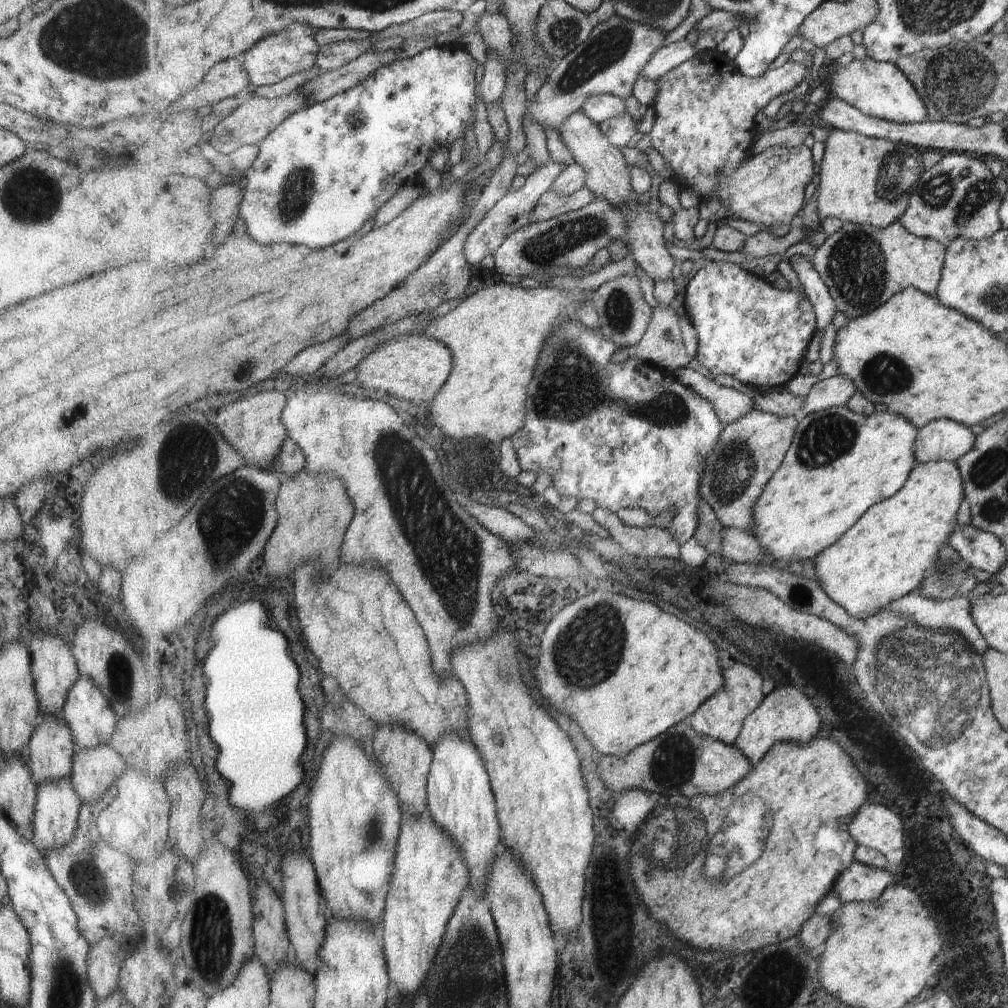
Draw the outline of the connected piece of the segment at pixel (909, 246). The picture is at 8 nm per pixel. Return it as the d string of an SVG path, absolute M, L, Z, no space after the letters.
M846 222L839 233L827 237L817 248L811 262L829 288L838 310L853 320L881 308L895 294L910 287L935 296L944 250L937 240L915 235L899 222L885 229Z

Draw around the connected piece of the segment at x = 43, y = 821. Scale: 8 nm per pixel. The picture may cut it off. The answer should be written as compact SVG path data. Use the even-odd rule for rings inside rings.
M68 776L53 780L49 783L42 783L37 785L36 792L36 802L34 806L34 814L32 821L32 837L29 839L32 846L43 856L45 852L55 851L59 849L62 845L70 842L73 837L76 828L76 819L80 810L81 802L77 799L75 792L73 792L72 787L69 785Z

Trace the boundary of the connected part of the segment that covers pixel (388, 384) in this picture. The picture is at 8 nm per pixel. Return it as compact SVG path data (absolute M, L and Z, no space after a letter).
M421 332L398 335L379 346L356 367L357 380L353 386L394 395L399 400L407 400L412 407L421 402L433 402L437 394L452 377L452 351L436 339L428 338Z

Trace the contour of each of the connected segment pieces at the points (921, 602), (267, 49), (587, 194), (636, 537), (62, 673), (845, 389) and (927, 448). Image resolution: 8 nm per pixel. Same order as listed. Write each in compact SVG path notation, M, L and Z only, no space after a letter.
M987 580L980 582L968 592L967 595L955 595L949 594L946 599L938 599L933 600L933 598L926 598L922 596L918 592L913 592L907 594L904 598L899 598L896 602L891 602L887 608L885 608L885 612L895 612L901 616L901 618L907 618L909 620L913 620L917 624L917 626L925 626L926 629L933 630L957 630L957 634L961 634L965 638L965 642L969 642L969 646L973 646L973 650L977 652L977 654L983 654L985 650L987 650L987 646L985 640L983 640L983 636L979 633L979 630L973 624L973 620L971 620L971 598L975 598L975 596L982 596L991 591L992 587L996 583L989 583Z
M291 22L283 32L261 38L261 41L257 42L251 50L247 50L240 59L245 64L245 70L253 85L256 87L271 86L317 65L320 48L313 34L313 26L303 24L303 22Z
M585 186L579 192L565 196L549 190L543 194L543 197L537 202L535 210L530 215L533 223L549 221L560 215L581 210L597 200L597 194L589 186Z
M597 506L593 514L595 520L601 524L606 530L611 532L611 537L625 550L629 552L631 556L637 556L637 558L669 558L669 560L681 558L680 545L675 541L675 538L671 536L668 528L663 526L655 526L650 528L636 528L624 524L619 519L617 513L607 510L607 508L601 508Z
M39 634L27 644L27 650L31 654L31 675L33 678L34 694L38 703L38 710L43 716L58 714L64 706L67 690L77 680L78 671L75 660L71 655L71 646L67 646L57 636L45 636Z
M837 375L821 380L805 397L803 413L807 416L827 408L846 406L855 394L857 394L857 386L853 384L853 378Z
M947 419L931 422L920 429L916 456L920 463L930 461L957 461L973 448L975 436L969 427Z

